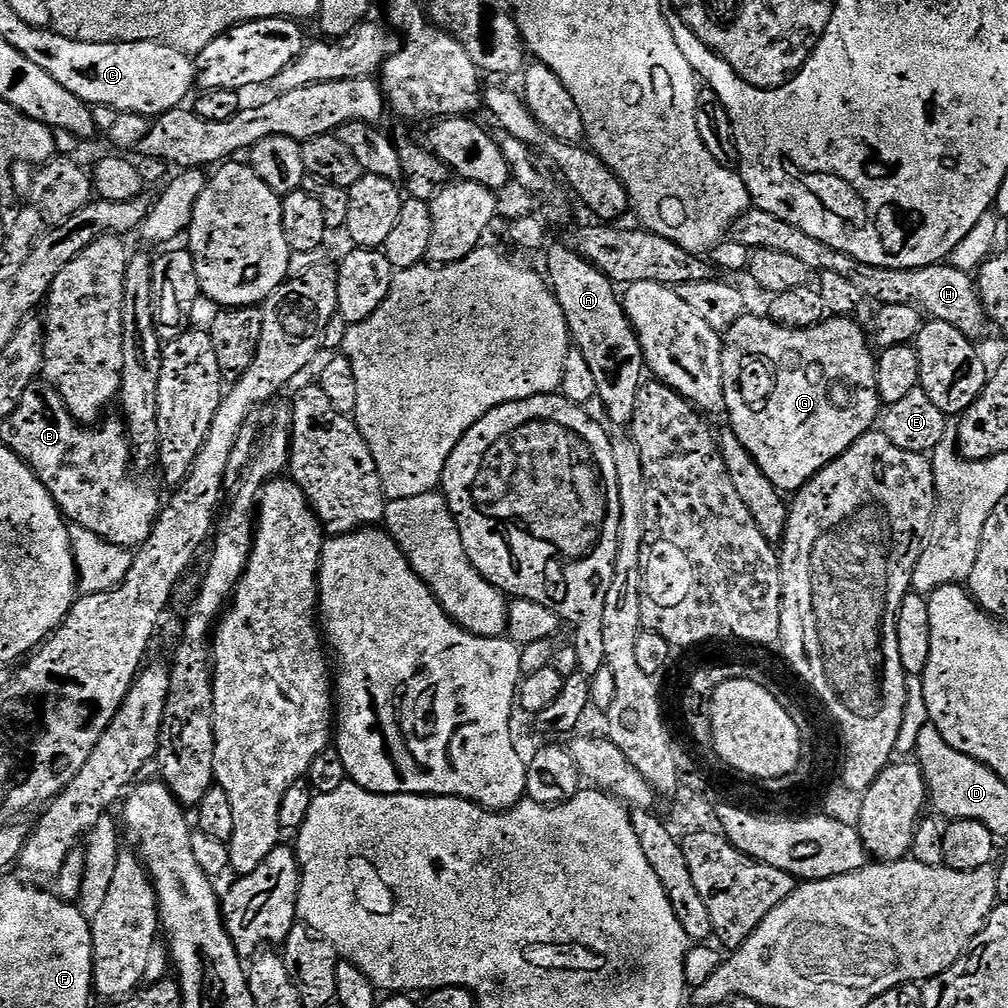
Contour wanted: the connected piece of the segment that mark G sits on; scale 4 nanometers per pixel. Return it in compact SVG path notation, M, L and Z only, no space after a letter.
M746 314L734 326L730 326L727 332L723 333L722 378L724 379L726 417L728 416L729 422L732 423L729 424L730 431L742 442L742 446L746 446L746 450L754 458L754 462L758 462L758 466L764 471L766 478L770 478L770 482L775 488L779 488L781 493L798 493L809 480L814 479L832 460L836 460L843 455L860 436L873 431L875 424L872 423L875 420L877 423L878 417L881 415L882 401L880 391L876 388L878 356L875 351L872 353L872 348L868 345L863 330L854 321L855 319L852 318L824 320L812 327L815 332L824 332L824 336L820 336L820 340L824 340L824 344L800 344L800 348L792 348L792 336L796 336L796 328L778 324L764 314L762 316Z

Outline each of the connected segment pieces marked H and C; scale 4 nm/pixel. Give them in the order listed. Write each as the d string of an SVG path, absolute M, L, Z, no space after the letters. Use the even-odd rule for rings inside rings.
M755 206L749 207L744 215L736 219L736 223L732 226L730 236L733 241L741 243L742 246L746 246L751 250L765 248L766 250L782 250L784 254L794 254L794 258L798 258L798 262L806 262L806 266L813 273L823 272L823 274L829 274L832 272L855 280L857 286L864 291L865 297L869 301L877 300L877 305L902 306L903 304L911 304L913 306L919 306L925 313L927 313L926 311L929 312L927 315L931 319L941 320L957 328L967 340L980 342L980 339L984 336L984 331L988 328L988 324L990 328L990 317L987 308L984 307L984 303L980 299L980 289L977 281L973 277L971 280L962 269L955 268L952 262L941 262L939 264L931 264L925 268L911 268L910 270L879 268L878 266L870 266L869 264L860 264L853 256L847 256L830 246L826 246L824 240L810 238L810 234L806 234L806 230L798 230L798 226L790 226L788 220L774 218L774 214L770 214L766 210Z
M18 22L16 30L3 33L6 42L18 50L34 66L46 70L58 86L66 86L70 94L89 106L101 104L113 108L116 114L131 114L159 118L170 110L181 107L198 84L198 73L193 57L179 52L169 44L157 41L130 42L129 44L83 44L61 36L51 27L30 28Z

